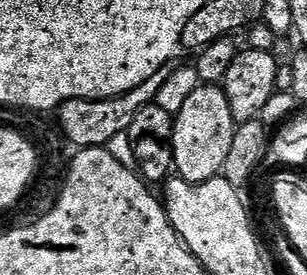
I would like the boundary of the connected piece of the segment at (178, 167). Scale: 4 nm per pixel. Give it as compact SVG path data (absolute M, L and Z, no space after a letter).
M203 84L193 90L193 94L189 94L185 106L174 113L173 119L175 125L171 135L171 149L175 159L173 168L178 179L190 184L216 179L223 171L237 127L224 89L214 84Z

